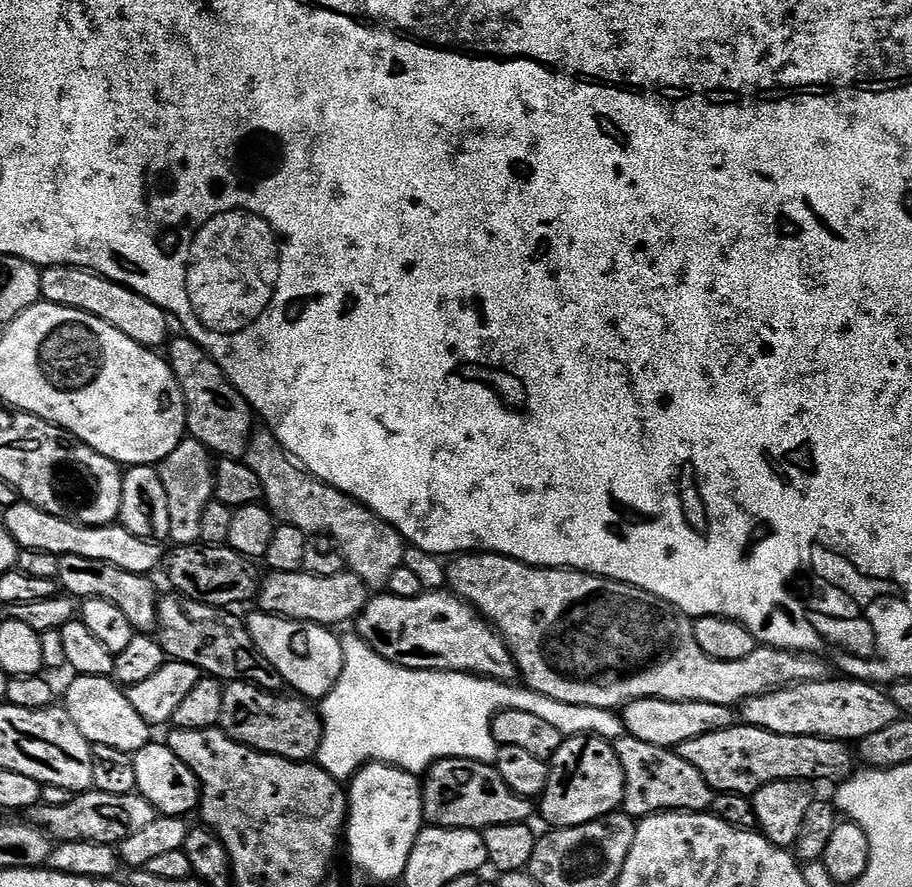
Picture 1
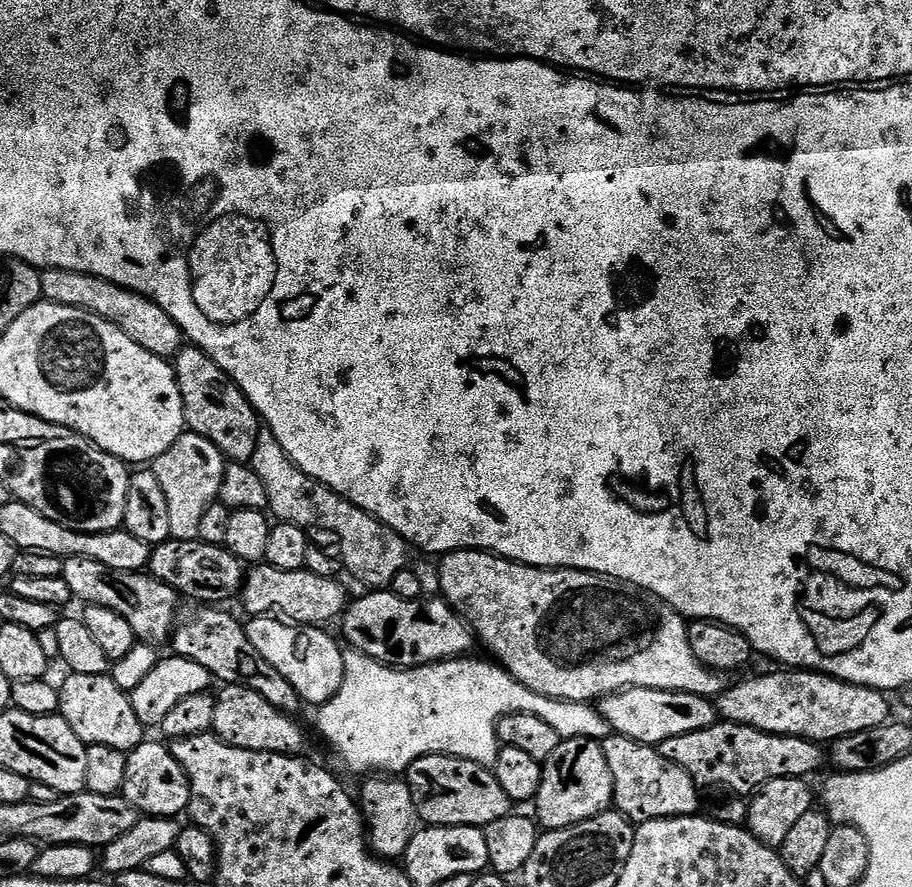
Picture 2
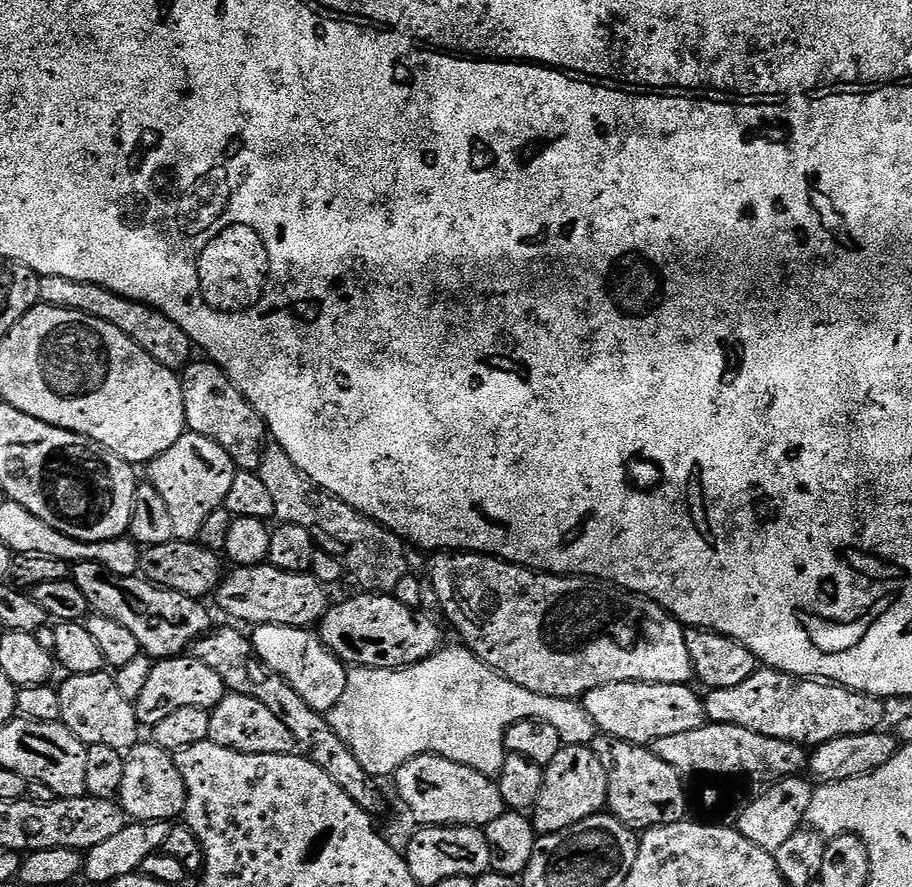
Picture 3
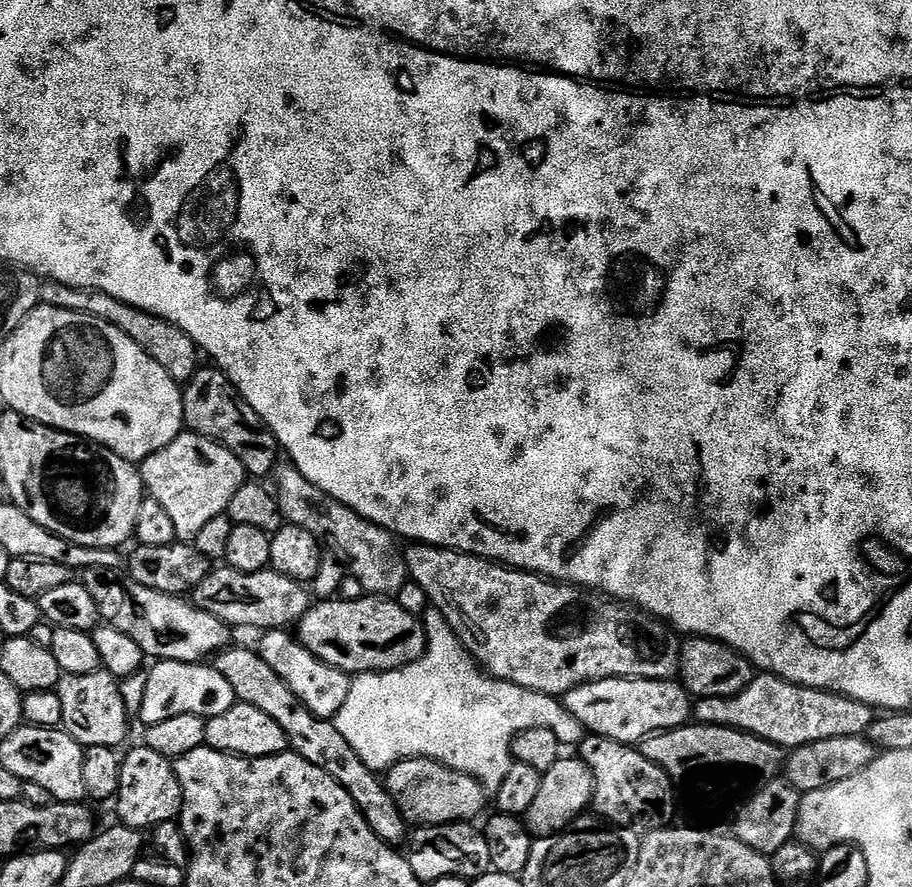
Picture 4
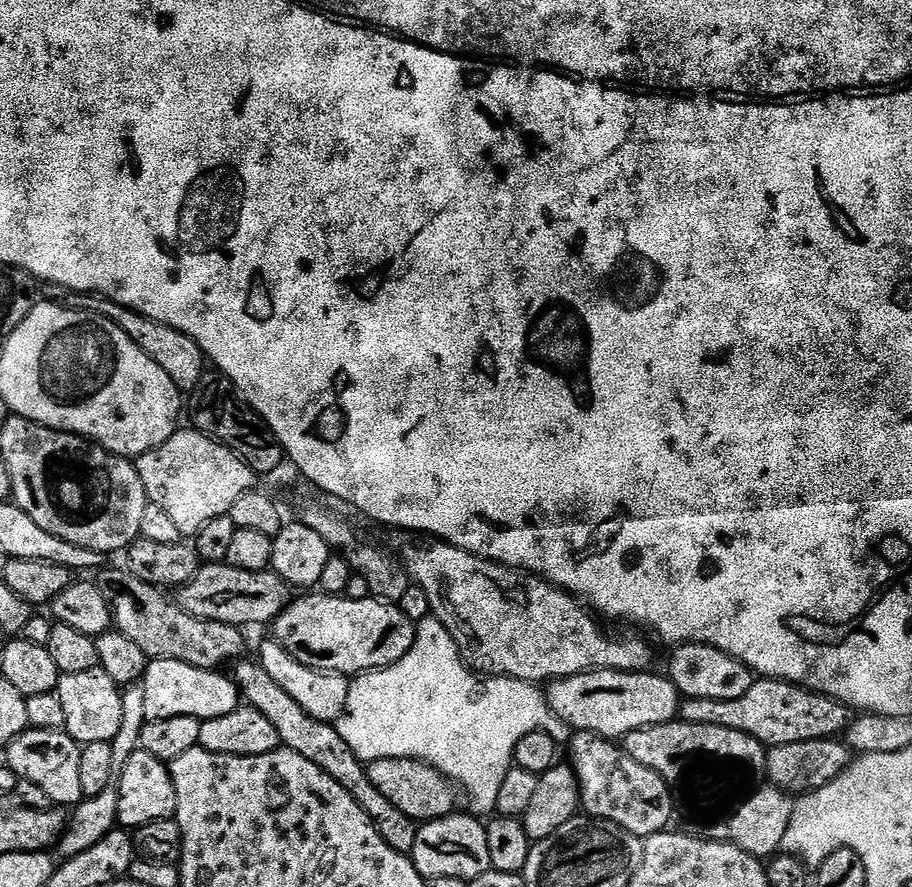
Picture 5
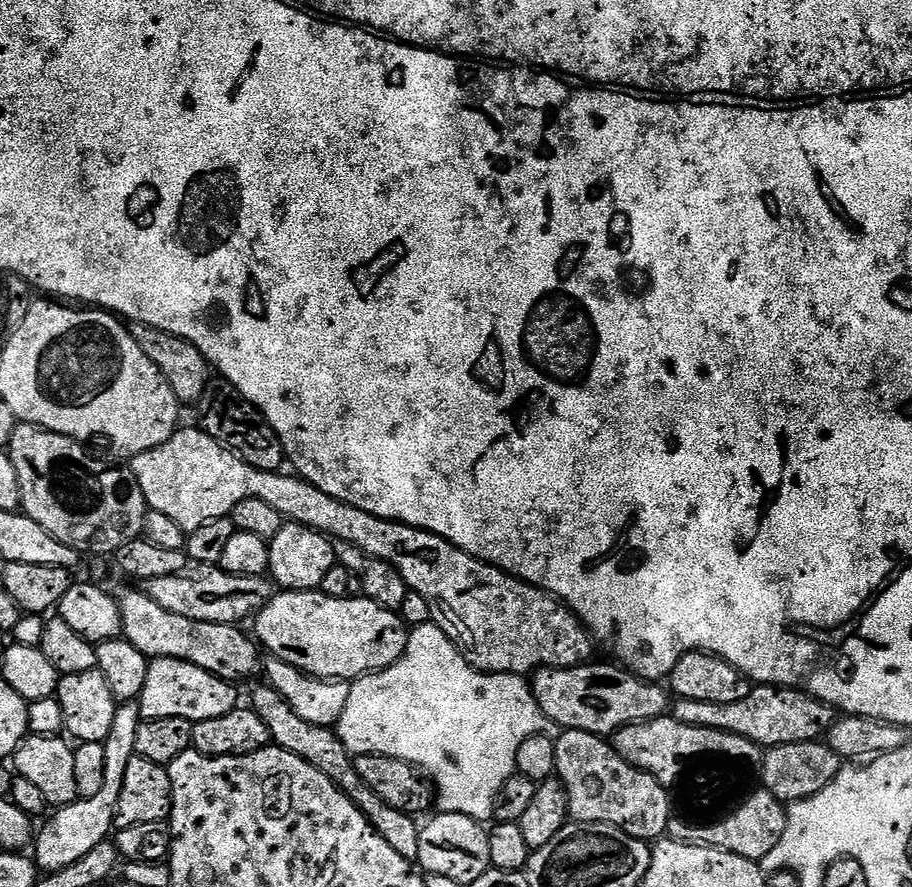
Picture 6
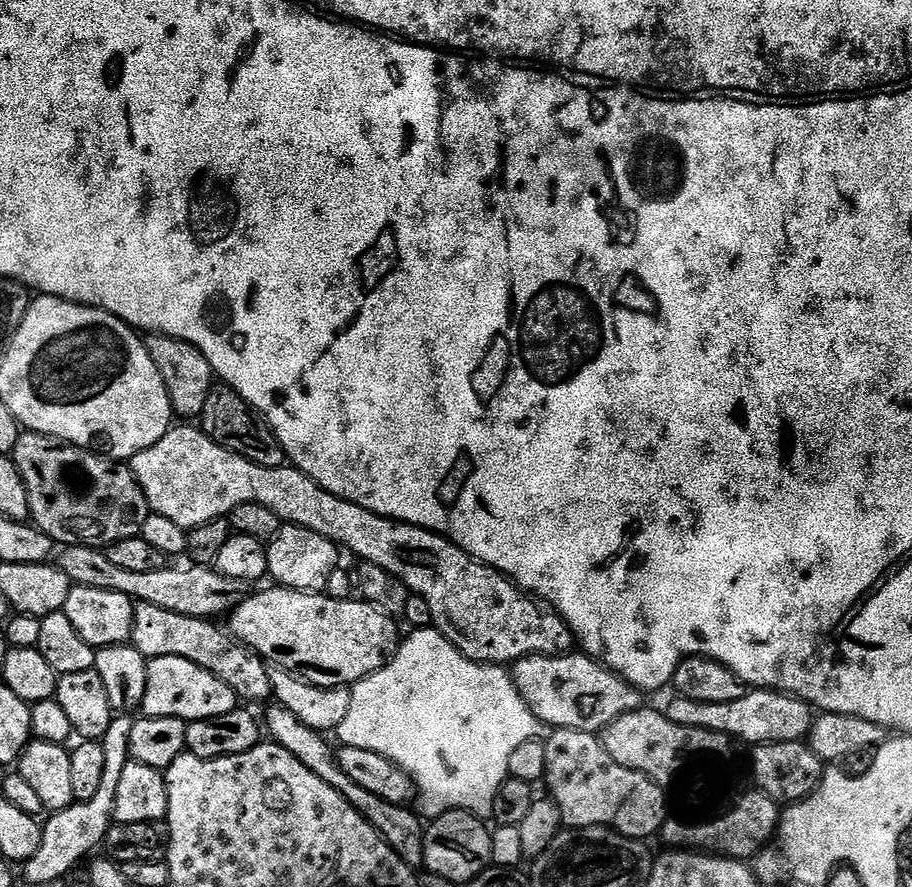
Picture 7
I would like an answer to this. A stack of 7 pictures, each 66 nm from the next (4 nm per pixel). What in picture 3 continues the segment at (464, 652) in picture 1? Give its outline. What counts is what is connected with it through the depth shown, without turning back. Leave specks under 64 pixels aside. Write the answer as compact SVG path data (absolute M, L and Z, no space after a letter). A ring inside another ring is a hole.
M359 594L344 600L341 604L333 603L318 625L318 635L323 644L343 660L345 665L357 668L408 668L412 664L421 664L440 651L440 628L427 616L427 611L402 606L392 594Z

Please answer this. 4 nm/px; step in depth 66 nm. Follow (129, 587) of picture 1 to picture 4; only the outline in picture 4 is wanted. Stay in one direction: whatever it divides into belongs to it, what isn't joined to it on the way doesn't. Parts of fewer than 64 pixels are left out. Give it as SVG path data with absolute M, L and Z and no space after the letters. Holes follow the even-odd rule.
M85 568L82 583L90 590L90 598L98 605L100 618L114 630L130 634L138 646L142 646L145 657L153 661L173 660L187 664L199 664L215 657L233 643L233 629L222 618L206 614L191 599L184 596L162 594L134 582L123 571L114 568Z

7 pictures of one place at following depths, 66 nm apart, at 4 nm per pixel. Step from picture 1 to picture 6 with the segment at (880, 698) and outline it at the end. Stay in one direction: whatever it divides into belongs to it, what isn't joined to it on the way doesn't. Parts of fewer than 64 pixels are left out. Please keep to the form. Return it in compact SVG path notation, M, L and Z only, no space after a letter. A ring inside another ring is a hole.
M771 686L753 687L752 692L746 694L746 698L742 698L742 702L729 704L677 699L671 705L670 715L678 722L686 722L686 726L702 726L738 734L764 750L794 742L820 740L832 727L834 719L833 709L823 704L818 698L809 696L798 688Z

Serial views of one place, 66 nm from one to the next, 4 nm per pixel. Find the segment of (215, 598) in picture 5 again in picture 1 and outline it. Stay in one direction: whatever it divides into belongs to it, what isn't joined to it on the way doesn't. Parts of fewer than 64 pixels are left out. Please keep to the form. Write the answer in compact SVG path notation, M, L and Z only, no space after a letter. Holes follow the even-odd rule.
M303 570L298 572L273 572L263 577L258 588L259 611L272 616L284 616L288 620L301 620L307 624L337 626L355 621L370 599L370 589L353 572L343 571L329 576L312 576Z

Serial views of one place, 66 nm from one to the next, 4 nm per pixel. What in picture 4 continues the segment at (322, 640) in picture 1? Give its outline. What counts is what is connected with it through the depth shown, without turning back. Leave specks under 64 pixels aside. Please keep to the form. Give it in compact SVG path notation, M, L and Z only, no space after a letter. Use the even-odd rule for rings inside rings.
M288 630L265 631L258 645L260 657L270 670L274 670L274 674L278 674L278 678L282 678L282 682L286 682L286 686L290 686L290 690L294 690L294 694L298 694L298 698L302 698L306 710L323 720L335 721L338 710L342 710L350 694L353 677L314 658L314 654L310 654L310 650L306 650L306 646L302 646L299 639L290 633Z

